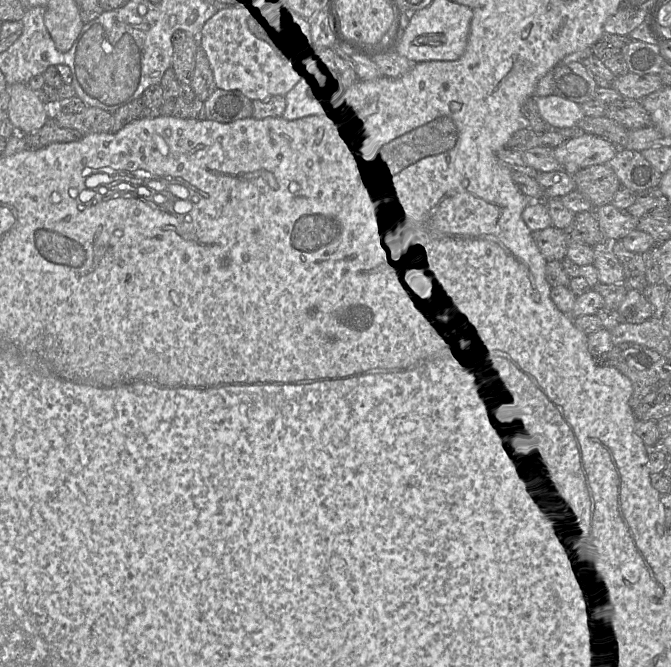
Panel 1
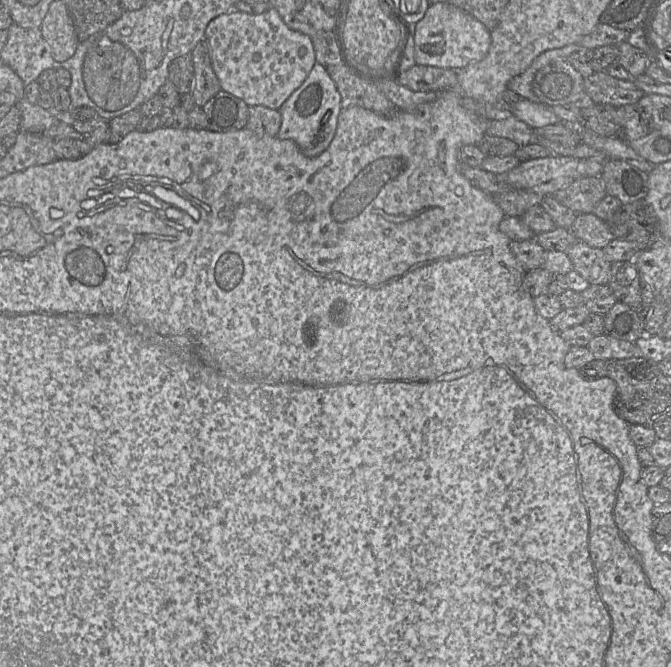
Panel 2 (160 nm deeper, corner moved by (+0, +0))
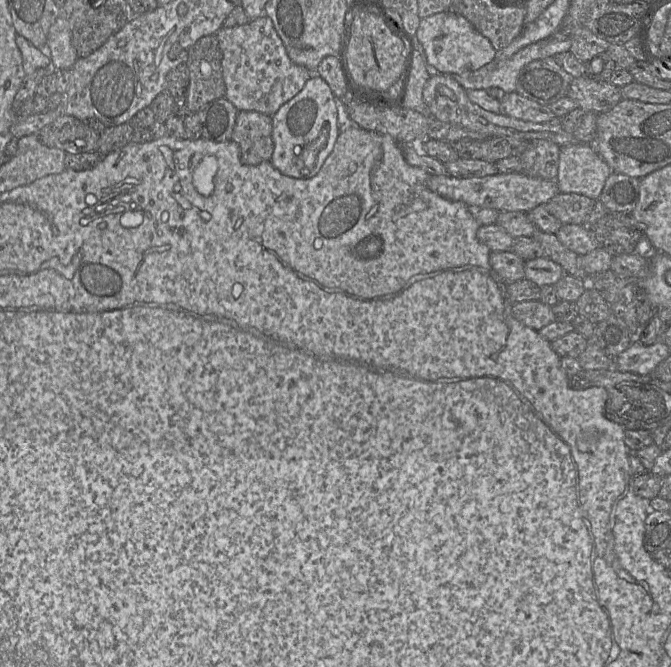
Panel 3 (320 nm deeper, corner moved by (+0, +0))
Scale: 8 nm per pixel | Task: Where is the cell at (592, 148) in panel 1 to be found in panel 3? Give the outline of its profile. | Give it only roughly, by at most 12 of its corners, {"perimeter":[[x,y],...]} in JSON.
{"perimeter":[[522,172],[430,175],[427,187],[471,209],[529,212],[560,193]]}

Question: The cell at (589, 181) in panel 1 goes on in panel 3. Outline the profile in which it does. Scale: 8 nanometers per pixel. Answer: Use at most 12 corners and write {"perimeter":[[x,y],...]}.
{"perimeter":[[559,193],[545,204],[562,224],[585,224],[595,200]]}

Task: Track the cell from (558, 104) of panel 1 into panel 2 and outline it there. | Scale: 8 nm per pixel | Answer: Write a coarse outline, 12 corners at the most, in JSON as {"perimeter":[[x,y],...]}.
{"perimeter":[[521,99],[508,108],[533,129],[561,122],[553,106]]}

